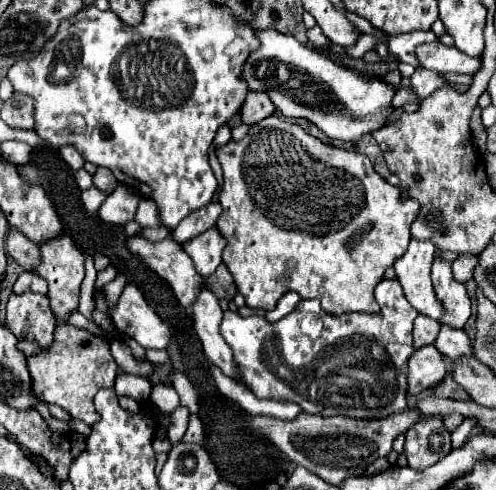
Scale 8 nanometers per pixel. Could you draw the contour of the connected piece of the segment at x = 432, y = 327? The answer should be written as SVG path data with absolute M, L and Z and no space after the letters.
M419 315L419 317L415 319L415 327L413 327L413 347L419 349L419 347L423 347L423 345L435 343L435 339L437 339L437 335L439 335L439 329L441 329L439 321Z

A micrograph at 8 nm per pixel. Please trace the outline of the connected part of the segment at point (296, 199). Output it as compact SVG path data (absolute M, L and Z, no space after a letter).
M269 115L261 123L253 125L243 139L229 141L227 145L219 147L215 151L215 155L217 155L219 165L223 169L223 189L219 193L219 203L223 205L223 213L217 219L217 229L227 239L227 247L223 249L223 263L227 265L231 275L235 277L237 289L245 297L245 303L249 307L261 307L265 311L271 311L271 309L275 309L277 301L285 293L295 291L303 299L317 297L321 301L321 307L331 315L343 315L349 311L367 311L367 313L379 311L379 305L373 297L373 291L375 291L377 283L383 279L385 269L391 267L399 257L403 257L403 253L409 247L411 223L417 219L417 213L419 213L417 201L413 201L413 199L403 201L401 189L389 185L381 175L377 175L371 161L365 155L355 153L355 151L347 151L347 149L339 149L339 147L331 147L329 143L323 143L321 139L305 133L297 123L291 123L291 121L277 117L277 115Z

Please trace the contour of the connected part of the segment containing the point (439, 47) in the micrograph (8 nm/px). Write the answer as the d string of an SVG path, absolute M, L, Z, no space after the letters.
M439 41L423 43L415 47L415 55L417 55L419 67L431 69L435 73L457 71L457 73L475 75L479 69L479 61L475 61L475 57L467 57L465 53L459 53L455 47L447 47Z

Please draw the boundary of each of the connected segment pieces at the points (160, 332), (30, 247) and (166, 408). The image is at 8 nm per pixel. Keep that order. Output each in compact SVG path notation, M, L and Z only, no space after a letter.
M133 284L124 287L110 317L119 331L133 337L143 349L165 351L171 345L173 325L153 311Z
M11 229L11 235L7 239L7 253L27 271L33 271L41 261L39 247L27 241L27 237L23 237L23 233L19 233L17 229Z
M167 383L153 385L153 389L151 389L151 401L159 407L161 413L171 413L171 411L175 411L181 405L179 403L179 395Z

